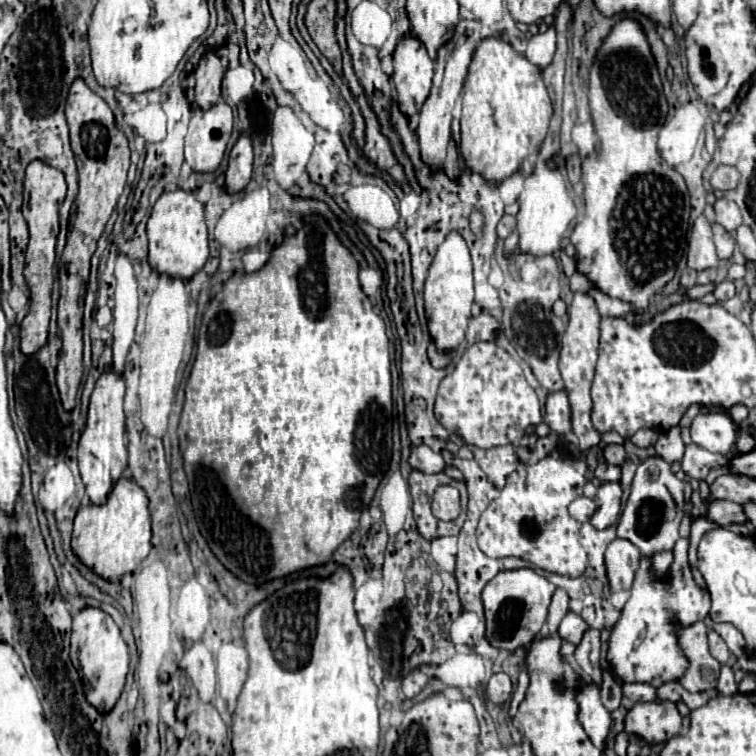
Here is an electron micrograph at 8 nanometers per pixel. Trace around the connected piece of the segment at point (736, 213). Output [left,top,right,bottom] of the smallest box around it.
[714,199,742,233]

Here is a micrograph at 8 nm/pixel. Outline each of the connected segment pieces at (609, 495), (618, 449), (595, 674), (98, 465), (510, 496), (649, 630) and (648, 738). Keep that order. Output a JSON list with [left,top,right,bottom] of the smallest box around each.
[[590,481,622,529],[604,445,626,465],[574,629,602,683],[78,371,128,505],[476,457,586,579],[606,539,710,687],[624,701,682,745]]

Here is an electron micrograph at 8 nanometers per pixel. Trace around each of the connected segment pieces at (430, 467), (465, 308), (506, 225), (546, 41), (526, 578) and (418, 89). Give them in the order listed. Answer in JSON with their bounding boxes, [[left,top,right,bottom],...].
[[408,445,446,473],[424,231,474,353],[498,215,516,239],[526,25,556,69],[482,569,556,653],[394,35,434,117]]

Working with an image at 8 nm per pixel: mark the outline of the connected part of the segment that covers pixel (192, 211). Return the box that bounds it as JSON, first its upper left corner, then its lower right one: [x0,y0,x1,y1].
[148,191,208,281]

